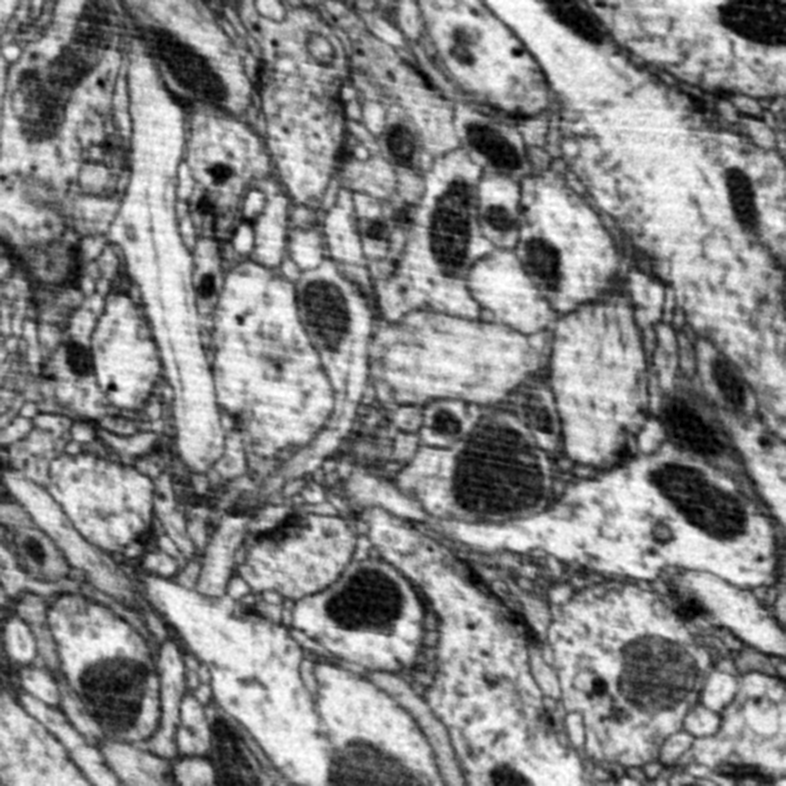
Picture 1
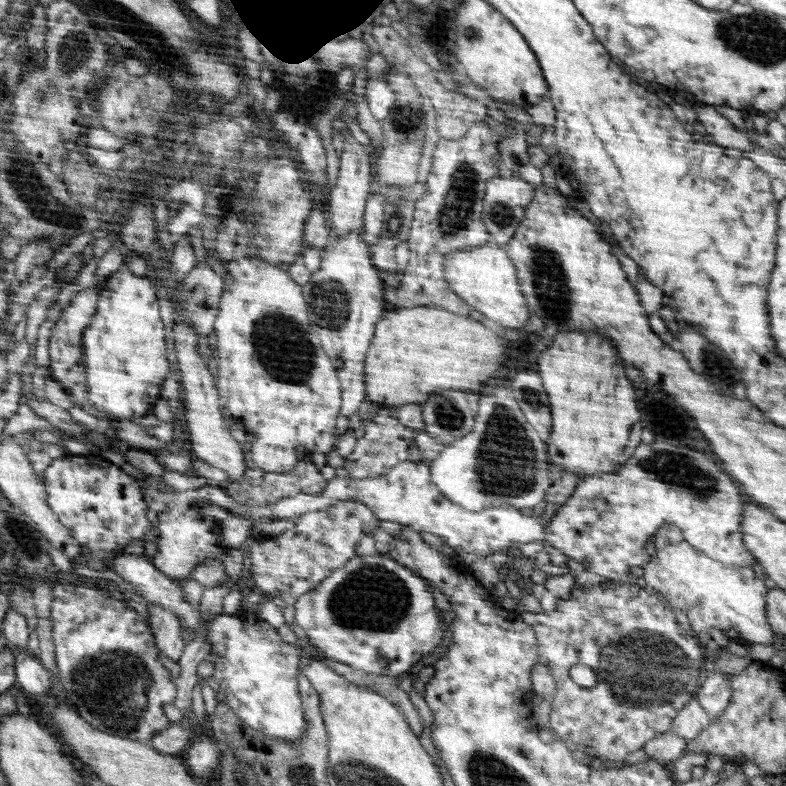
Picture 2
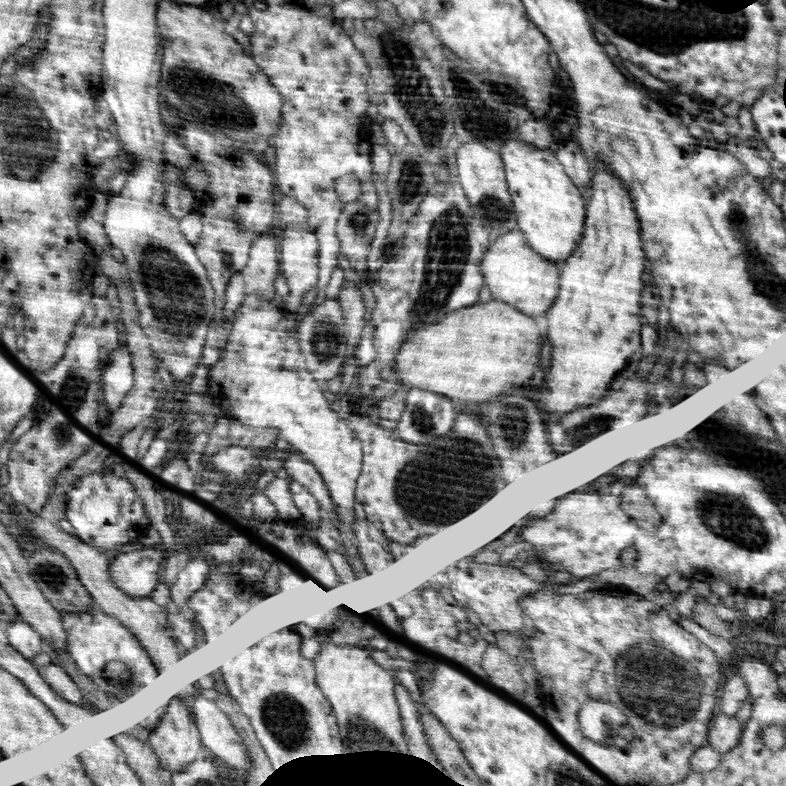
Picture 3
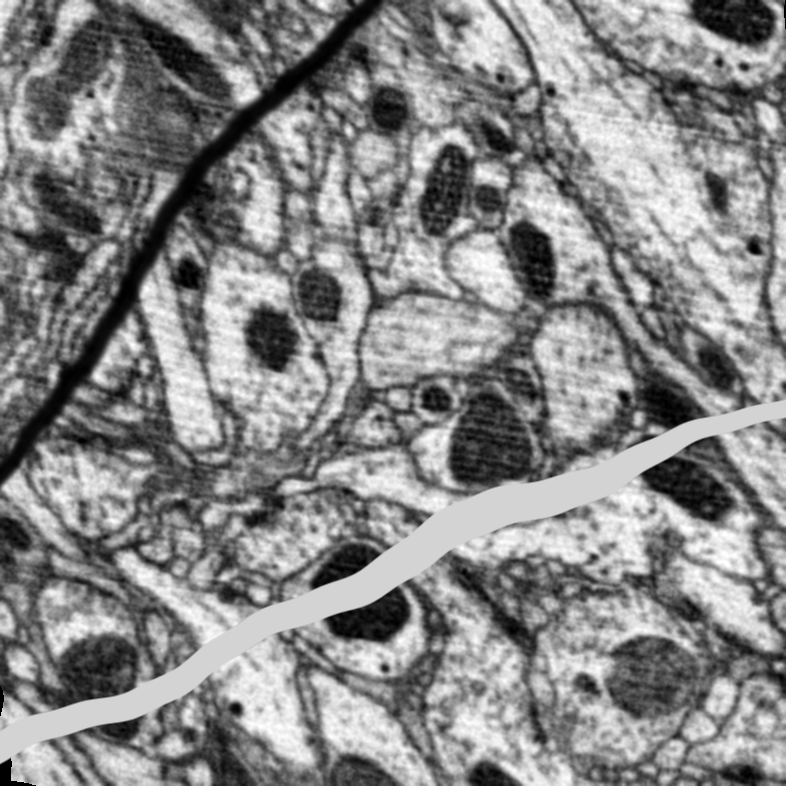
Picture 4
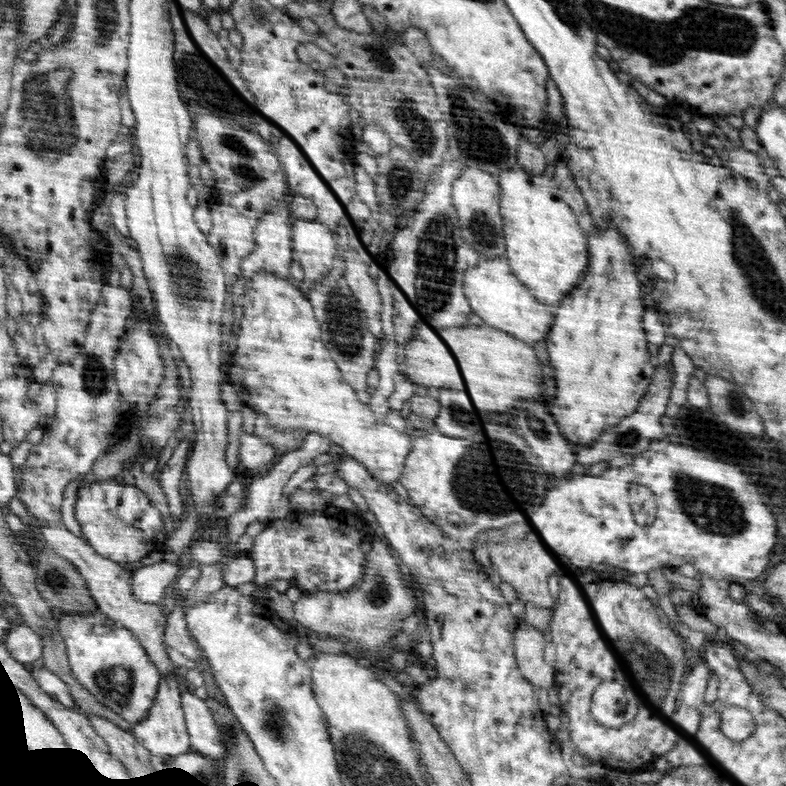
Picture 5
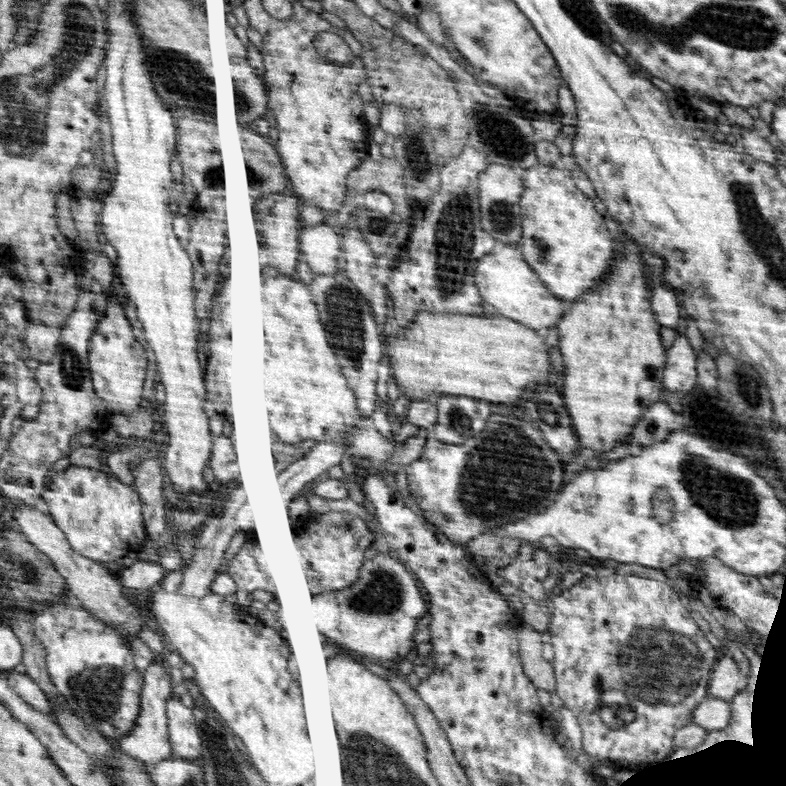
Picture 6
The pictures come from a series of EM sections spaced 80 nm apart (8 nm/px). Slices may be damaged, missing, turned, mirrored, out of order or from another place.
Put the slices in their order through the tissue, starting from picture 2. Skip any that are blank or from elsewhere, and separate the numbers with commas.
2, 4, 1, 6, 5, 3

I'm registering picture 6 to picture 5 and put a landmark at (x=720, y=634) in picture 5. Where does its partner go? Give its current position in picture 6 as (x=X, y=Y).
(x=748, y=625)

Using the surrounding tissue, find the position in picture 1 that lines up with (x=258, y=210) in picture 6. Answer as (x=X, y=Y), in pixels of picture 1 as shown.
(x=242, y=209)

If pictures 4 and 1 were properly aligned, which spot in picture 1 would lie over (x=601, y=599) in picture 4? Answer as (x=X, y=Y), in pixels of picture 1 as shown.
(x=603, y=597)

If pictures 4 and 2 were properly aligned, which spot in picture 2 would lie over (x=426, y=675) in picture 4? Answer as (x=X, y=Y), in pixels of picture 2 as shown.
(x=424, y=666)

